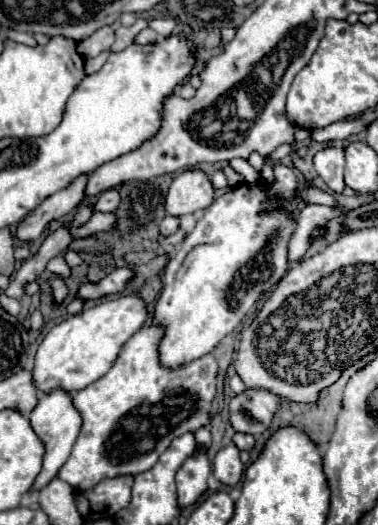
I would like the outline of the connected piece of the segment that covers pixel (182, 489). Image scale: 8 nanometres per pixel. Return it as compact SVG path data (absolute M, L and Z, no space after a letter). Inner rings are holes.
M201 428L195 432L195 444L195 452L183 462L183 466L175 474L179 506L193 504L207 490L207 478L211 474L211 464L207 458L207 450L211 446L209 428Z

